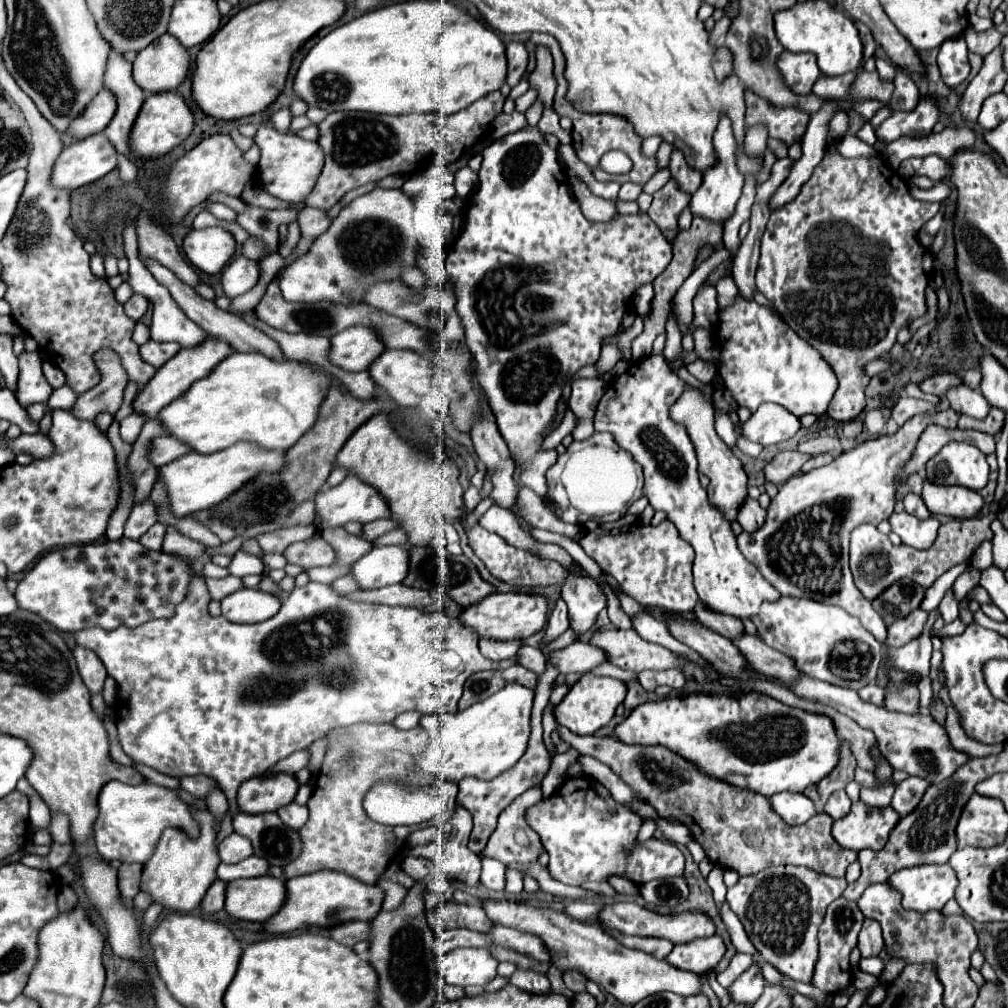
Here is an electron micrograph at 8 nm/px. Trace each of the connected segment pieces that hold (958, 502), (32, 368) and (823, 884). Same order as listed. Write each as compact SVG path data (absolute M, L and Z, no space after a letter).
M927 481L923 485L923 501L931 513L955 519L973 519L981 513L985 505L983 497L973 489L959 485L941 487Z
M23 351L18 356L18 361L19 383L15 397L21 403L21 407L27 407L29 403L47 403L53 389L43 377L39 353Z
M779 865L739 877L739 881L727 889L727 901L763 961L795 981L809 983L817 961L817 929L823 923L825 909L839 899L845 889L845 879L829 877L809 867Z

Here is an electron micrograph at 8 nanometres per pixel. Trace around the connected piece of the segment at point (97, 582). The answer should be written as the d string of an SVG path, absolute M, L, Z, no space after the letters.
M121 537L117 541L69 545L69 547L59 547L59 549L45 553L33 565L33 569L29 569L27 575L19 581L15 599L21 609L27 609L39 615L41 619L45 619L59 631L75 633L75 631L95 627L95 625L103 629L115 629L119 625L139 627L151 619L171 617L179 601L185 599L187 587L193 575L195 575L193 567L185 559L179 559L163 551L145 549L139 541Z

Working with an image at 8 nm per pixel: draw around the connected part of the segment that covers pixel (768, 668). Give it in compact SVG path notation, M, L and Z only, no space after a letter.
M745 635L743 639L735 641L735 645L749 659L749 663L767 677L779 679L783 683L795 683L799 677L803 677L803 673L795 667L795 661L789 655L767 647L751 635Z

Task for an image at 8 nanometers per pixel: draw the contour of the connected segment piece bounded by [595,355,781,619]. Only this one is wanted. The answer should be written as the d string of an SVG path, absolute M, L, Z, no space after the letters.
M661 355L641 359L609 383L595 413L595 431L611 433L615 441L635 457L643 467L643 495L649 499L649 505L655 511L665 511L669 521L677 527L679 537L695 549L693 577L699 601L711 611L751 619L759 615L759 607L765 601L781 599L781 595L763 579L757 567L741 555L731 525L711 507L707 491L699 485L695 447L687 431L669 419L669 407L685 387L687 383L671 373Z

